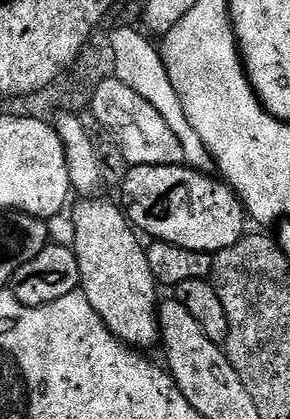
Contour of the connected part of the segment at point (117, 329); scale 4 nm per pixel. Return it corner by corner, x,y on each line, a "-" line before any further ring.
81,198
72,215
82,293
90,305
94,305
94,313
102,317
106,329
110,329
115,339
133,349
157,346
158,284
150,269
145,244
140,244
141,236
134,230
121,204
100,198

